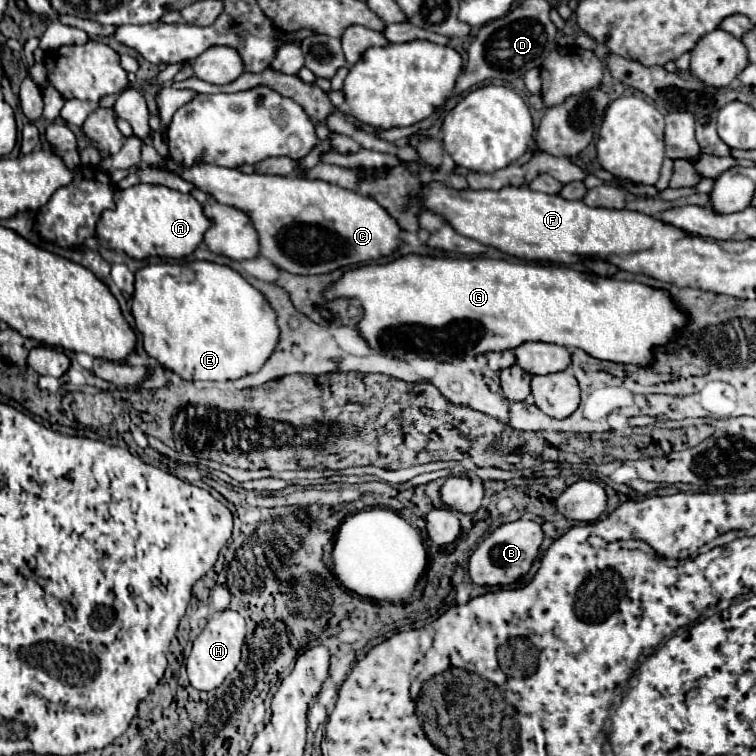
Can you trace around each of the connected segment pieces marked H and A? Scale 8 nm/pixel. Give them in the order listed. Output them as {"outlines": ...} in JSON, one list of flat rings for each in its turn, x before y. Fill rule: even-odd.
{"outlines":[[[231,609,215,613,213,619,203,627,201,635,193,641,193,651,187,659,189,683,199,691,215,691,225,681,225,677,237,667,243,643,245,643,245,619]],[[135,185,115,191,115,209,103,211,97,223,97,239,103,247,123,251,133,259,183,259,203,243,209,227,211,221,205,217,203,205,191,195,161,185]]]}

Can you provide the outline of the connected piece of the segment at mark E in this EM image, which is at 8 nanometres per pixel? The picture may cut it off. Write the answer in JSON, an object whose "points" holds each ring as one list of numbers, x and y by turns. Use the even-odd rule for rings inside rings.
{"points":[[193,261,187,265,181,263,157,263,157,265,147,265,143,269,139,269,135,273,135,323,137,329,143,335,143,347,145,351,157,359,165,369,179,373,183,379,191,379,191,381,231,381,231,379,239,379,245,377,249,373,257,373,265,361,271,357,271,353,275,351,277,343,279,343,279,327,277,327,277,319,275,319,275,309,271,307,271,303,267,303,267,299,263,299,263,293,259,289,255,289,251,283,247,283,235,269,227,267,227,265,217,265,217,263,209,263,209,261],[185,271,193,273,189,277,181,277]]}

